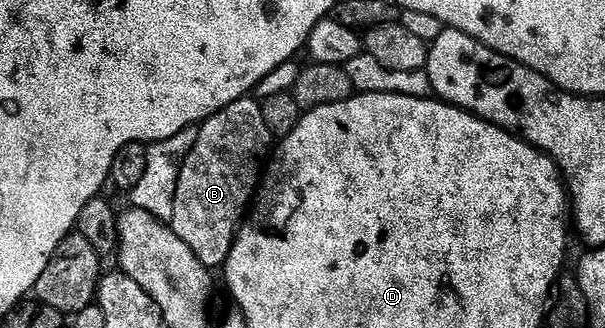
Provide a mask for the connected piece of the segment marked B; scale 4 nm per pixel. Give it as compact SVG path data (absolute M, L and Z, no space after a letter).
M252 96L239 98L200 123L198 140L180 169L170 225L178 240L204 266L223 267L230 256L230 248L262 181L262 171L273 146L274 139L270 128L266 128L260 102Z

